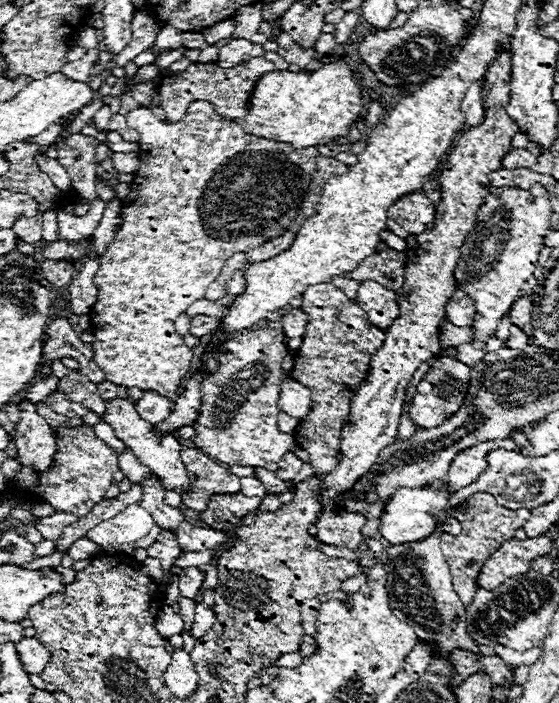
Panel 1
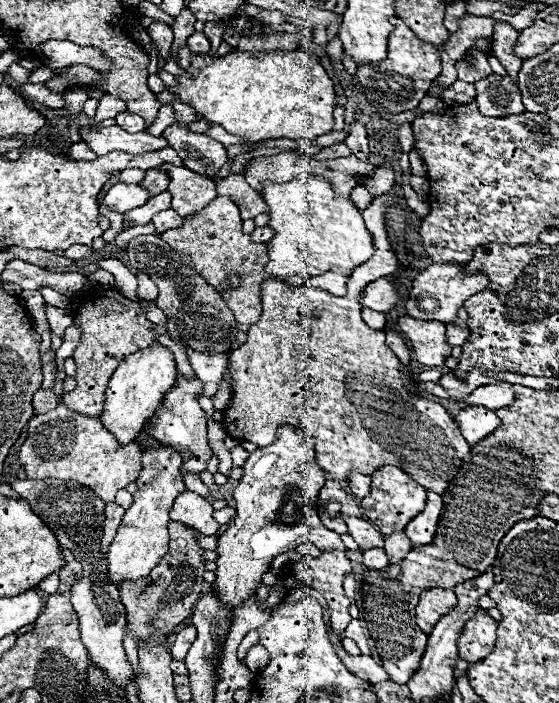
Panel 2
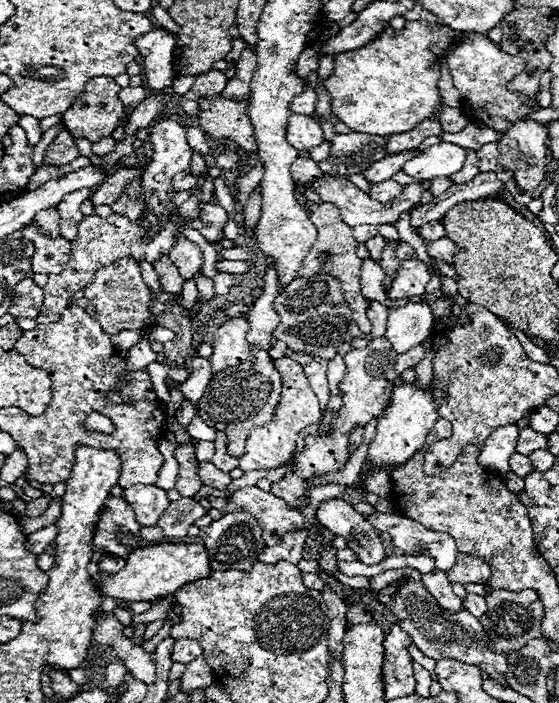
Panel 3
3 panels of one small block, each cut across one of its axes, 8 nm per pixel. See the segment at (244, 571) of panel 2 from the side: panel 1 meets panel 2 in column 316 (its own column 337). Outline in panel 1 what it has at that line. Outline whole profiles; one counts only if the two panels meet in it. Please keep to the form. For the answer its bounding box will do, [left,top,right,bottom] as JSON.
[314,48,520,550]

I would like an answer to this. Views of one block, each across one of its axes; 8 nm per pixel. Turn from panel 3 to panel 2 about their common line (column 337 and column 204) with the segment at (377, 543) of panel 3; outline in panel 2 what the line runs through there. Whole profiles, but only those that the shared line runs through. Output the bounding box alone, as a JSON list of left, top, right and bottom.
[170,490,220,536]

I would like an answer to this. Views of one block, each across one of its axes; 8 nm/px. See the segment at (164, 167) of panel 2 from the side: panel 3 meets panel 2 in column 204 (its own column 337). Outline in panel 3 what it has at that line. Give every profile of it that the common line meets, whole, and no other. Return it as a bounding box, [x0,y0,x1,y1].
[312,176,430,226]

